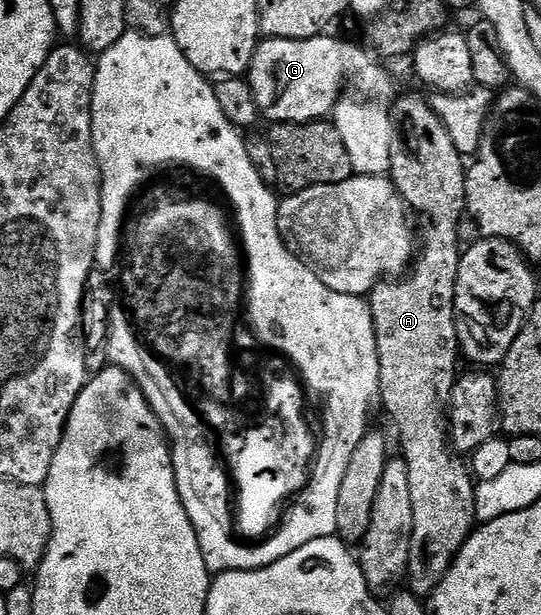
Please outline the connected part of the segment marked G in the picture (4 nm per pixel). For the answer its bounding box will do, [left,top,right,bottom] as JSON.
[248,38,390,123]

